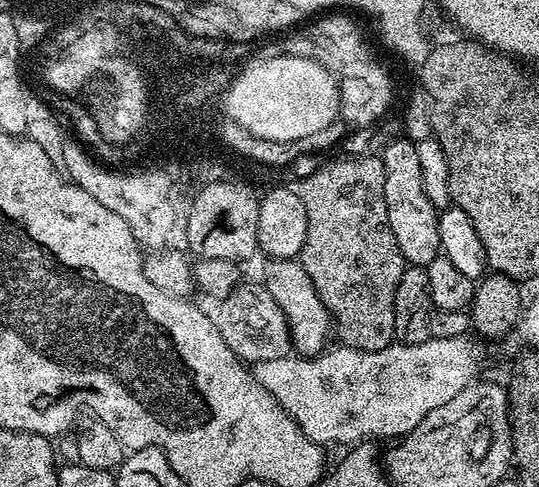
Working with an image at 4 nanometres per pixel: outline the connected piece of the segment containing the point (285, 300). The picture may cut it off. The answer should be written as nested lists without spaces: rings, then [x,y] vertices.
[[[272,259],[267,264],[262,284],[266,291],[270,291],[270,295],[274,295],[274,303],[278,303],[278,307],[282,307],[282,311],[288,316],[292,349],[301,357],[314,357],[325,352],[329,344],[328,332],[334,329],[334,322],[332,314],[322,303],[310,275],[306,275],[306,267],[296,259]]]

